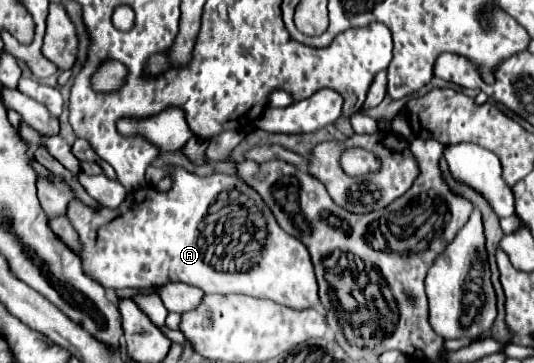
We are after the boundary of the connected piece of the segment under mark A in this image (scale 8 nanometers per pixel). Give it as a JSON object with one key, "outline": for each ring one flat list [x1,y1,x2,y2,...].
{"outline":[[151,166,145,178,161,180,163,176,173,176,171,190,159,192,155,186,145,186,129,194,129,200,119,208,91,208,79,200,71,202,67,218,83,238,85,248,81,259,86,275,102,286,163,286,167,282,185,282,201,288,205,294,251,294,297,310,317,308,326,320,327,309,317,294,319,288,309,250,303,242,279,228,275,216,251,186,237,174,211,174,201,178,173,166]]}

